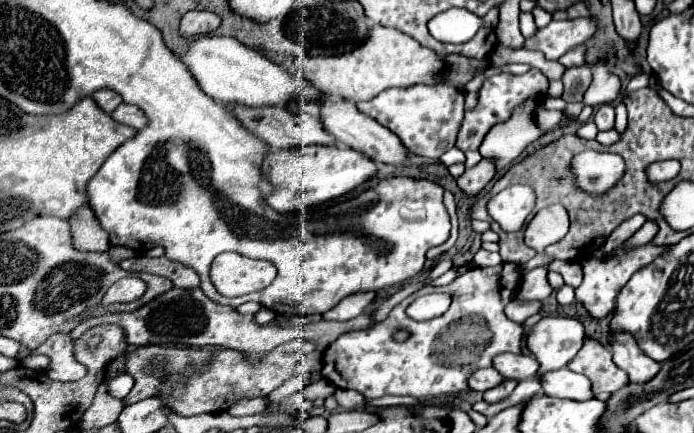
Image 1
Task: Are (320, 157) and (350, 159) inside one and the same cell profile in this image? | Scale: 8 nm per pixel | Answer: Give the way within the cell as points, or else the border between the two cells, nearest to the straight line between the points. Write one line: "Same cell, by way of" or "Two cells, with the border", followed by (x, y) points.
Same cell, by way of (338, 156)

